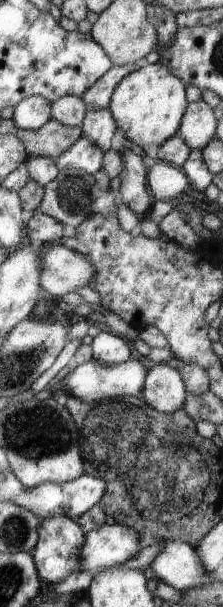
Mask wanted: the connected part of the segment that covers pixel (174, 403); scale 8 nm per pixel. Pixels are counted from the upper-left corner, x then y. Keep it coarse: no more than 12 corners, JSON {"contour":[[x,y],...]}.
{"contour":[[150,364],[139,397],[160,413],[182,409],[190,394],[179,371]]}

